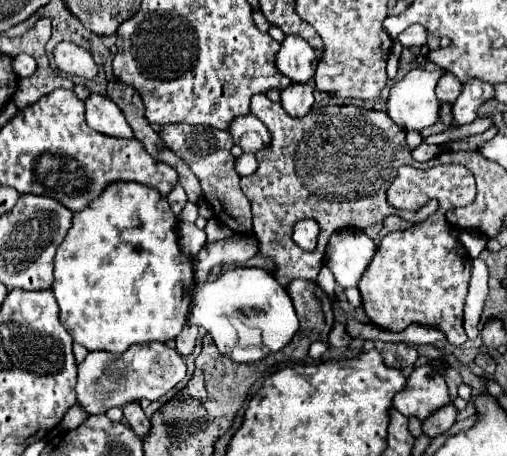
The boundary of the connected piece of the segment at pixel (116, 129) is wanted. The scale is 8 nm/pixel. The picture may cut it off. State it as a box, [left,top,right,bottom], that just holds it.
[85,94,133,138]

